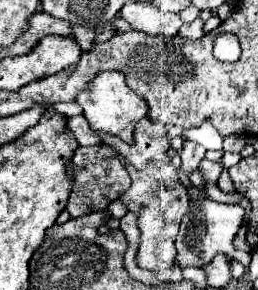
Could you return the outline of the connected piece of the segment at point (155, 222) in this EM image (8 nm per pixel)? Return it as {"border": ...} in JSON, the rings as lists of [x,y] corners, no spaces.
{"border":[[[148,162],[142,170],[136,170],[130,164],[124,166],[132,178],[132,186],[126,190],[126,194],[122,194],[120,200],[126,204],[128,211],[138,215],[140,230],[136,264],[148,270],[168,270],[174,266],[174,240],[182,216],[188,212],[190,196],[178,178],[178,170],[170,162]]]}

